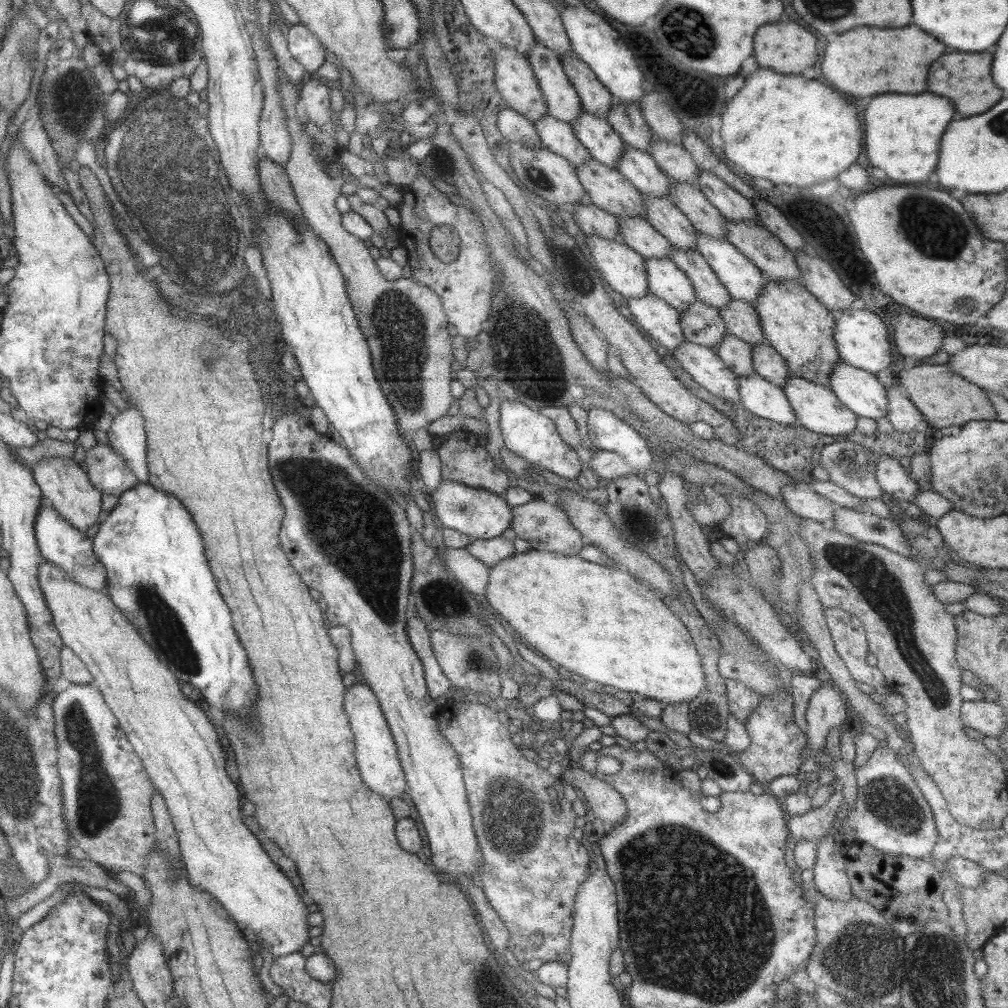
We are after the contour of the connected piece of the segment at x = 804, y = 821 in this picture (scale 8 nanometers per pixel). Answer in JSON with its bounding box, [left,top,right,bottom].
[786,789,844,842]

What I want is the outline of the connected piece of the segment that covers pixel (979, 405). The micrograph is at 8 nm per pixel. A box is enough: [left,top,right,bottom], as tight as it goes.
[894,363,996,430]

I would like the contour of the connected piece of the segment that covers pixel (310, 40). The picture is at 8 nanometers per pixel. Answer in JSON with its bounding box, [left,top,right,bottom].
[287,23,325,75]

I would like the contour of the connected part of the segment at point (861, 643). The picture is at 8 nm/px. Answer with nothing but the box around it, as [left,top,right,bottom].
[822,609,889,693]

